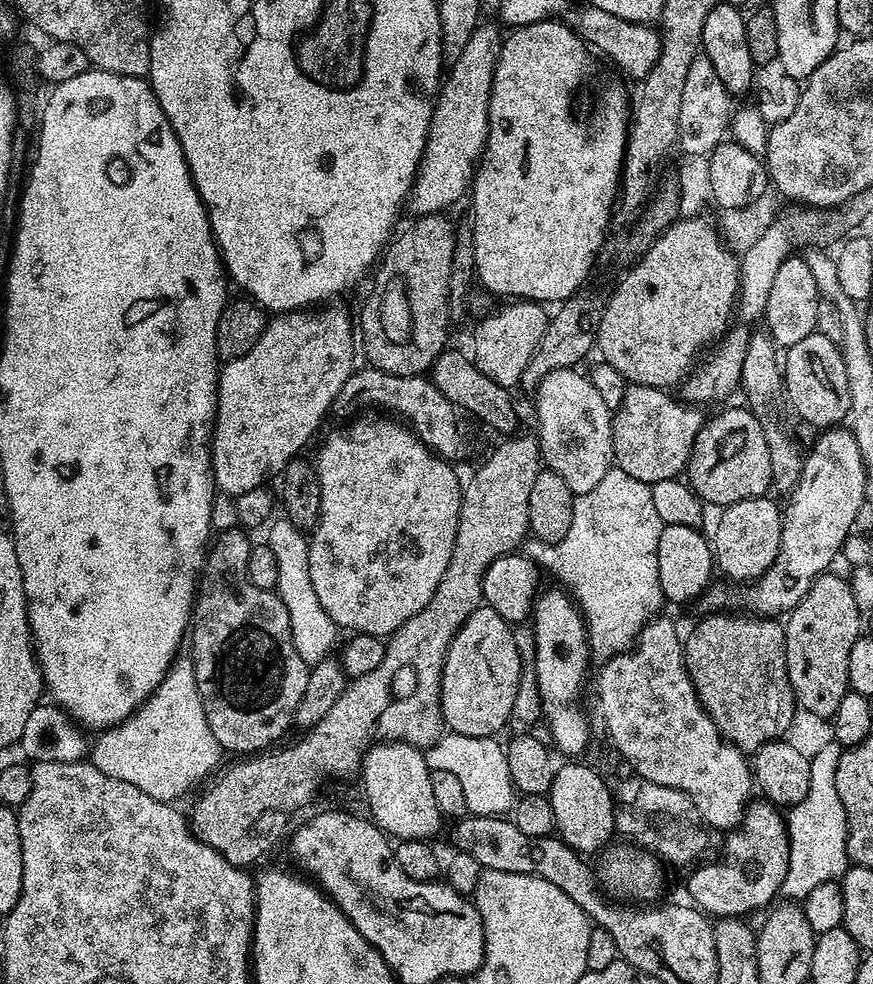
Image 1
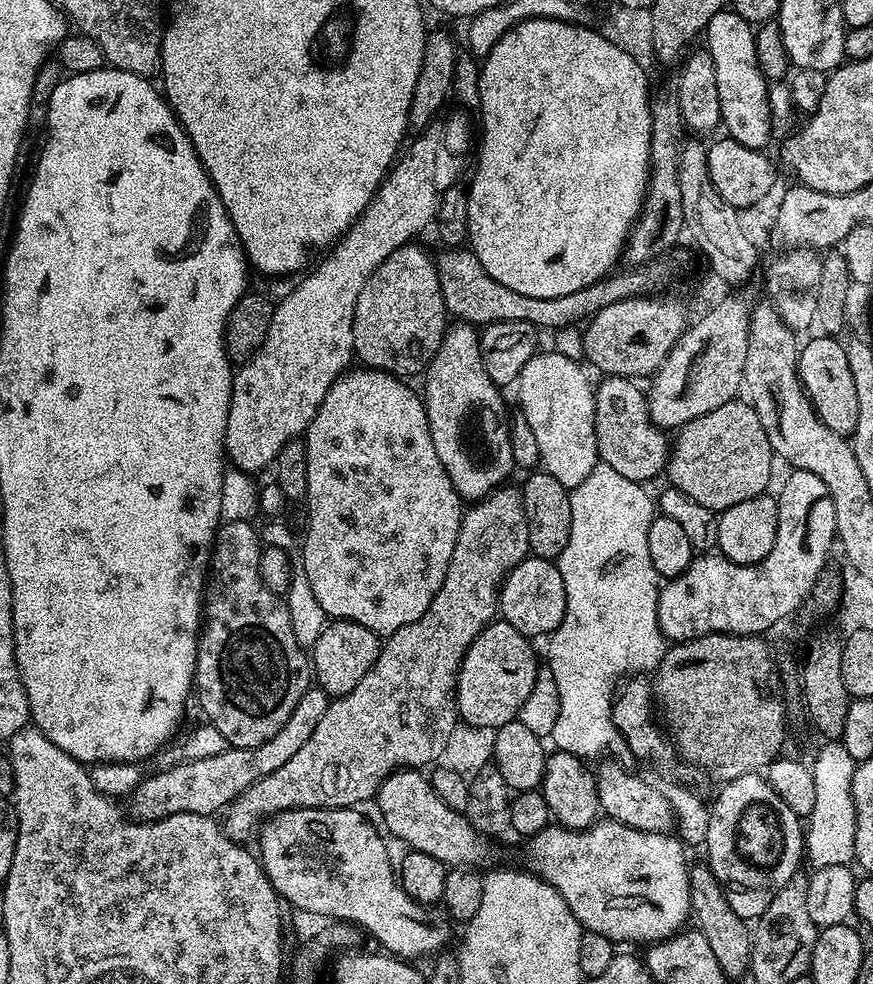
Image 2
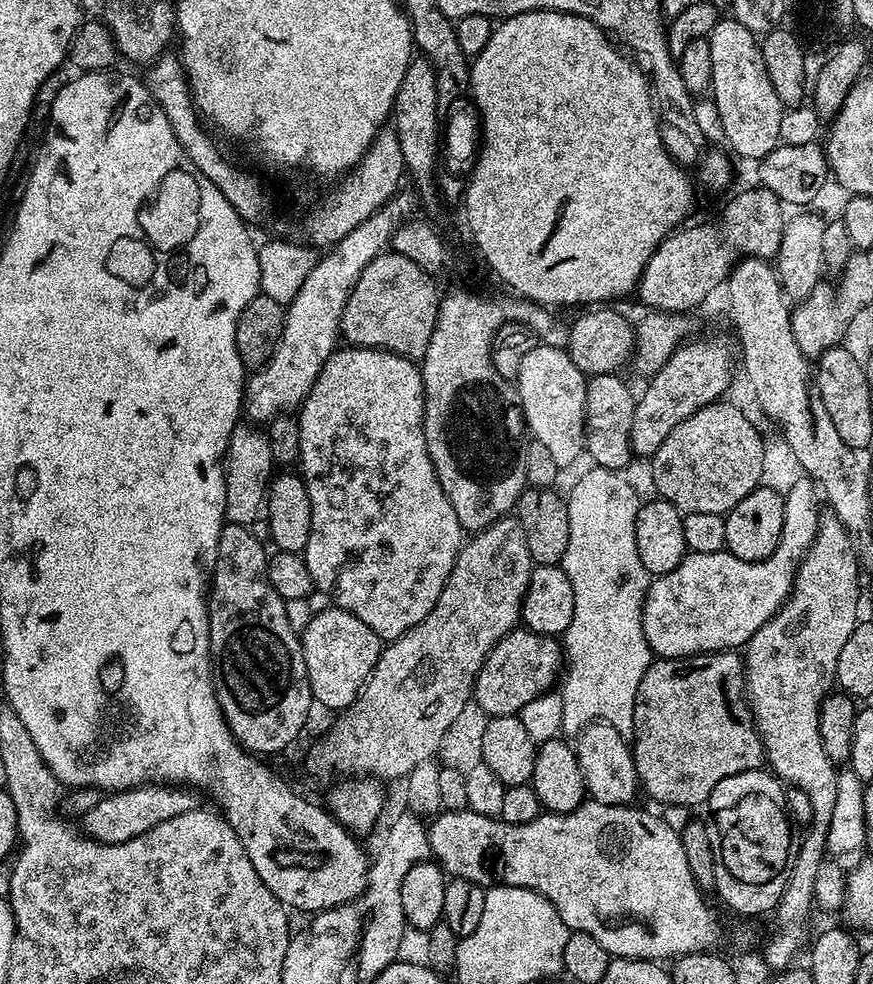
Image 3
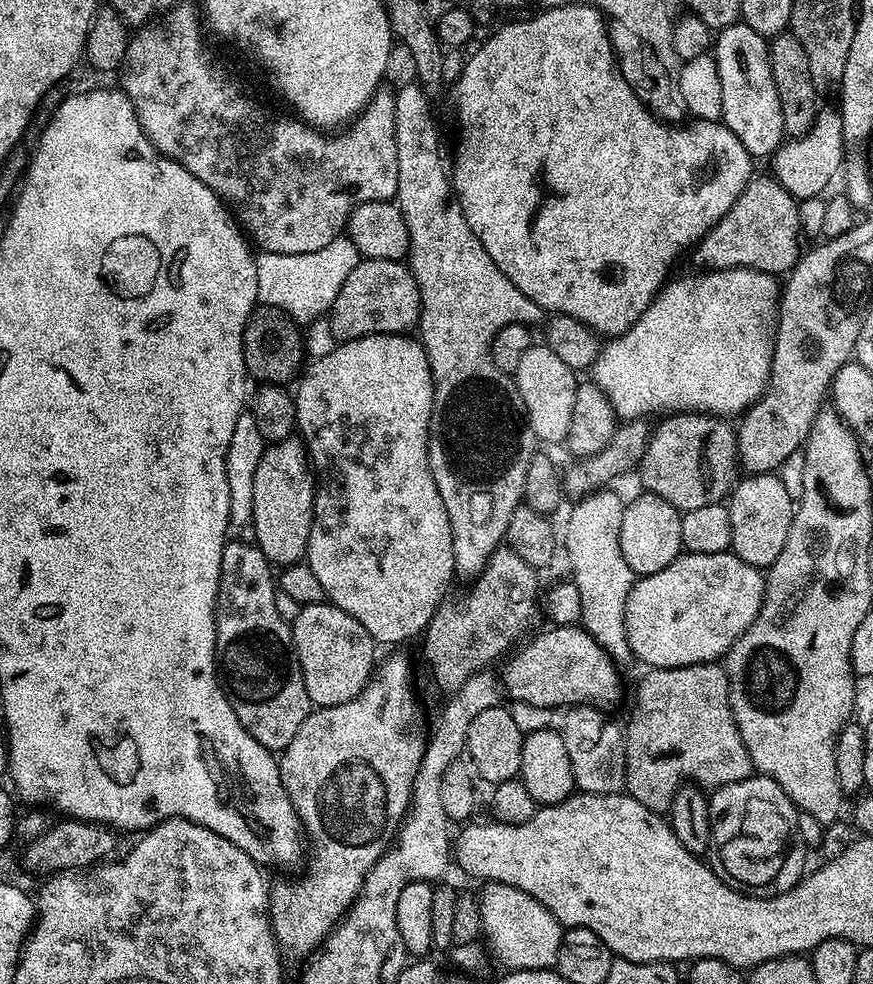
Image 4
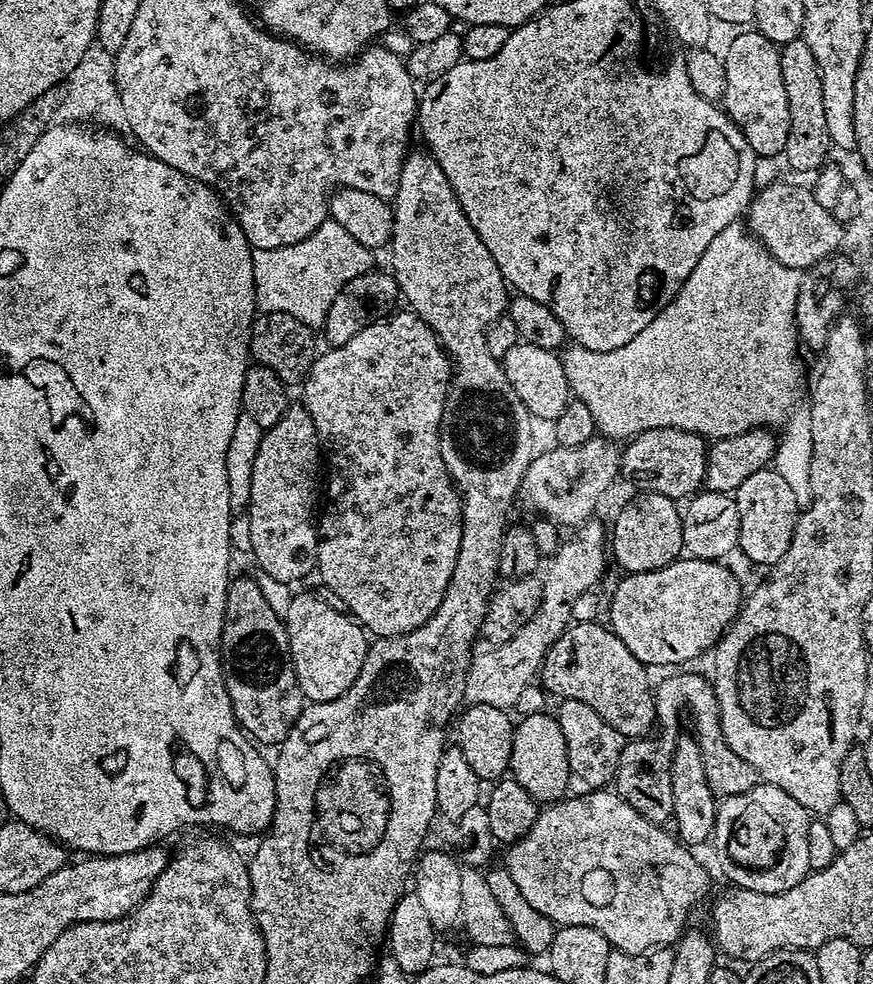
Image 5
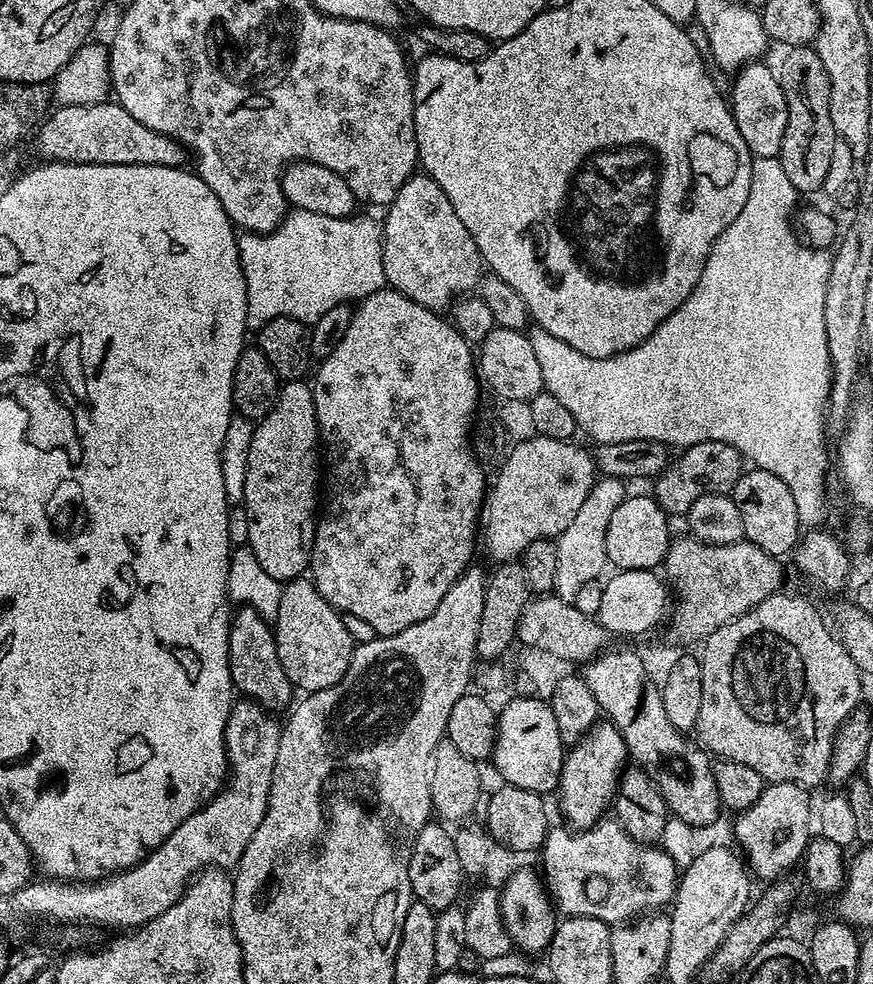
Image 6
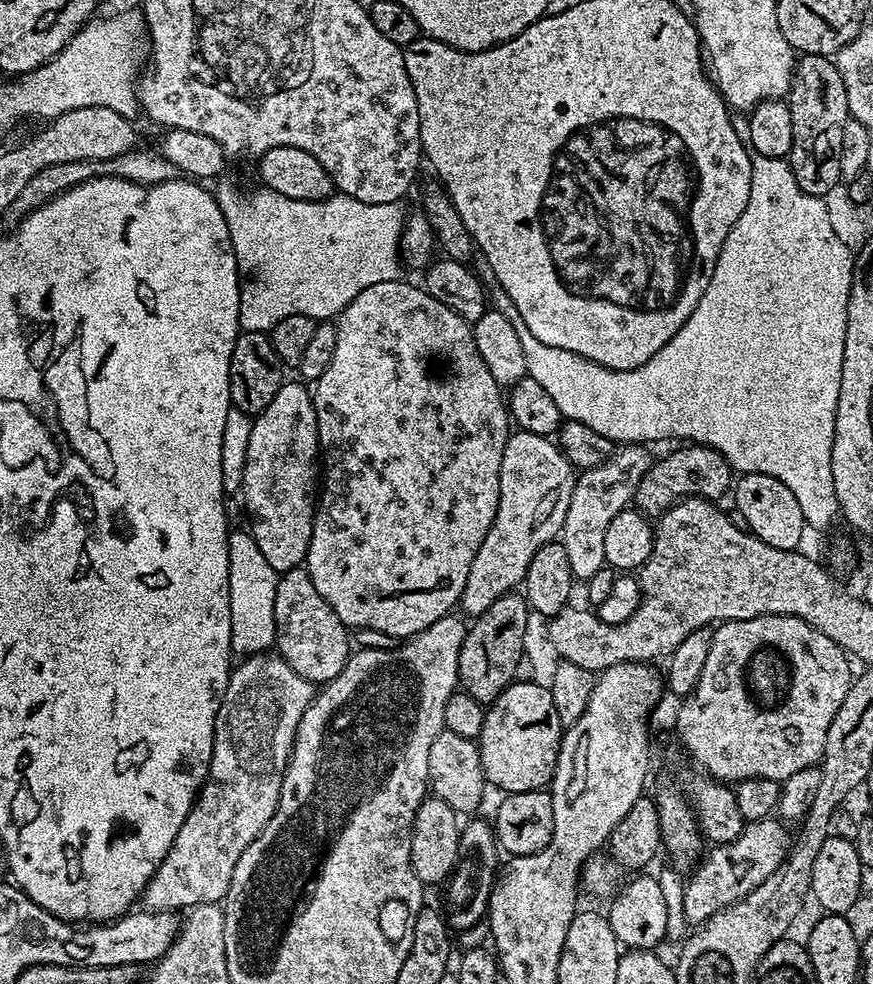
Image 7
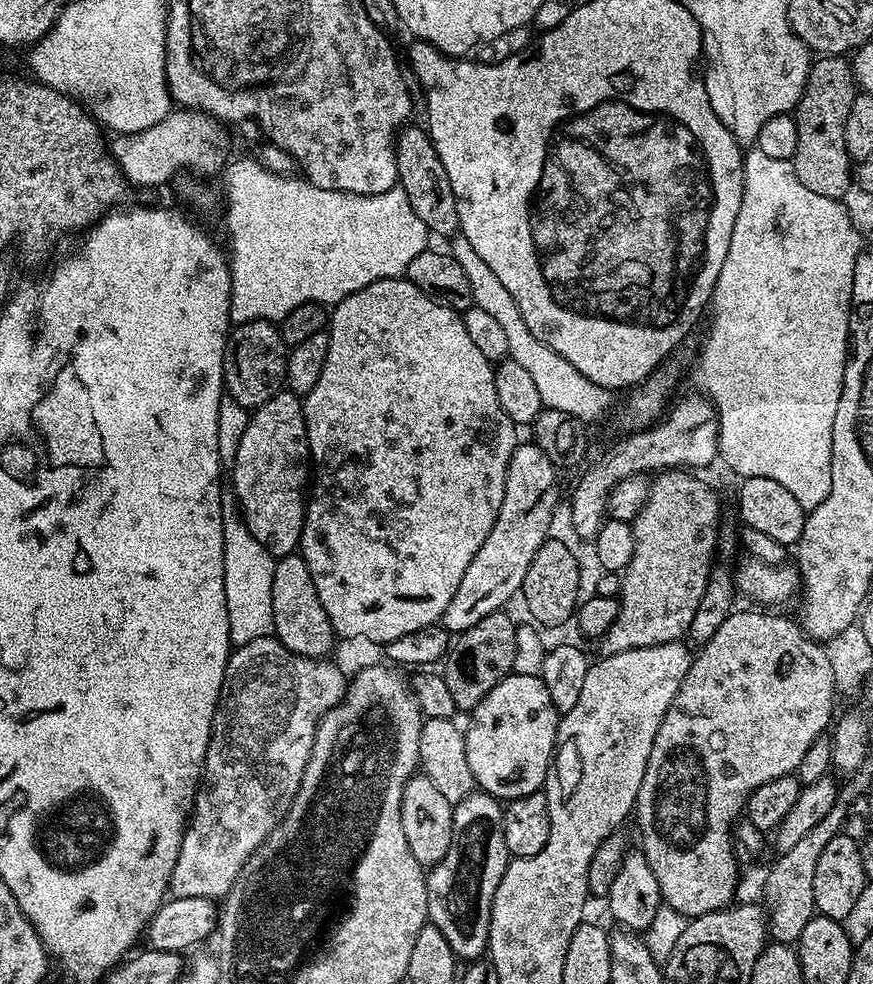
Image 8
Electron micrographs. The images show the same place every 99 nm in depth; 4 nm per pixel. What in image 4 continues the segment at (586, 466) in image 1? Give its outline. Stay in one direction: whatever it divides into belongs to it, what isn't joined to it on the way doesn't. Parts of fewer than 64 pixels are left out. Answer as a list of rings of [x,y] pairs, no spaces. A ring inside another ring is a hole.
[[[534,346],[522,354],[522,362],[518,362],[514,379],[520,397],[524,403],[524,411],[528,413],[528,425],[537,441],[556,444],[567,441],[570,430],[570,413],[574,410],[574,394],[578,383],[577,373],[554,350],[547,346]]]

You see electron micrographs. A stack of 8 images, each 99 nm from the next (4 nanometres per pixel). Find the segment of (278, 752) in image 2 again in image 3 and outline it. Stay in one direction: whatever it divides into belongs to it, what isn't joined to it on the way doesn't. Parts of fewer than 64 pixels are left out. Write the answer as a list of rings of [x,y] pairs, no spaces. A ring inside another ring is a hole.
[[[141,784],[139,788],[108,794],[98,802],[98,806],[94,806],[94,810],[83,813],[82,831],[103,844],[130,842],[130,838],[138,838],[154,826],[170,822],[170,818],[178,818],[178,814],[186,814],[197,808],[196,796],[197,793],[187,787],[170,784]]]

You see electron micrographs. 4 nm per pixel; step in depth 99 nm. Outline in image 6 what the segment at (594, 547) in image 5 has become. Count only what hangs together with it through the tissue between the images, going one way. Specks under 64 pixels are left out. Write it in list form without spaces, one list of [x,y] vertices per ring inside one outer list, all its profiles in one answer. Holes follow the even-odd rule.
[[[612,476],[597,479],[590,494],[586,494],[586,502],[582,502],[582,507],[578,509],[578,515],[570,521],[566,530],[562,530],[560,536],[555,537],[558,550],[558,574],[554,574],[555,595],[572,602],[586,582],[600,580],[605,575],[604,568],[609,567],[606,558],[606,526],[610,523],[614,510],[618,510],[625,498],[624,488],[625,481],[616,480]]]

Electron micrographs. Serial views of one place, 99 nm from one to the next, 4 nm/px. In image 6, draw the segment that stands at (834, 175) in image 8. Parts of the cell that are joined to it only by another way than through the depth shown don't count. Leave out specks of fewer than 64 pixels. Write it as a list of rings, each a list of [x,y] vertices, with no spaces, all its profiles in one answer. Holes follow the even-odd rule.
[[[789,47],[784,53],[778,79],[782,94],[786,94],[788,117],[778,159],[797,193],[819,192],[830,170],[830,157],[834,155],[834,142],[838,138],[830,118],[830,78],[815,47]]]

